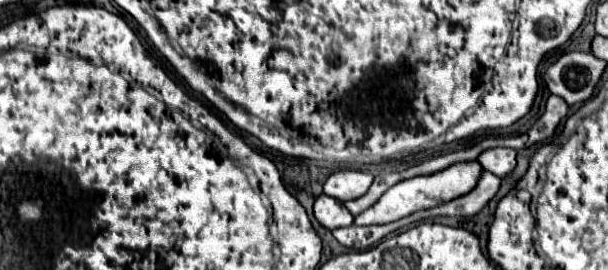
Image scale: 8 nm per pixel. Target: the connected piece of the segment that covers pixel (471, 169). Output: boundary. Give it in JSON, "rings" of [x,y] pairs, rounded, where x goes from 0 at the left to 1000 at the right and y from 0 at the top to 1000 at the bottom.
{"rings":[[[757,596],[757,604],[747,604],[747,611],[734,619],[730,633],[717,633],[711,648],[668,663],[668,670],[651,678],[648,693],[641,693],[609,774],[586,796],[582,826],[586,833],[632,833],[632,826],[645,826],[645,819],[655,819],[661,804],[671,804],[681,781],[727,759],[734,744],[743,744],[743,737],[776,707],[789,641],[793,641],[793,619],[789,619],[786,596]]]}

